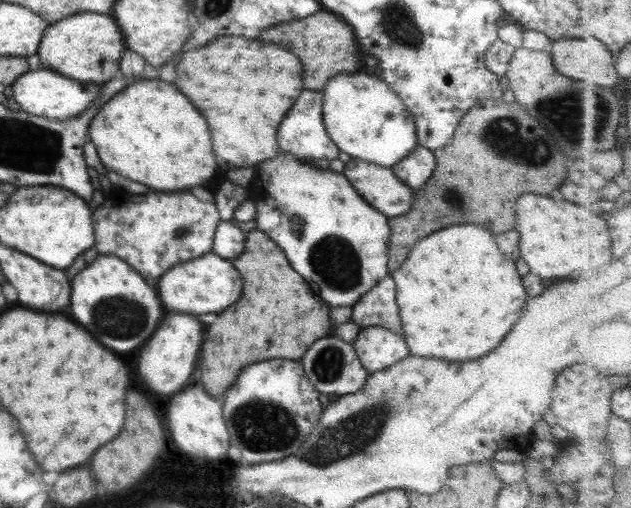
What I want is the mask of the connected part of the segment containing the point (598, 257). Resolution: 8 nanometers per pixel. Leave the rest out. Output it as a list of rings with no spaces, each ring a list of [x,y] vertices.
[[[524,193],[518,197],[516,201],[516,223],[514,223],[514,231],[520,233],[519,255],[524,259],[524,263],[530,267],[530,273],[542,277],[542,279],[564,279],[568,277],[572,271],[578,269],[598,269],[604,267],[606,263],[610,263],[610,227],[608,219],[602,219],[594,209],[586,211],[580,209],[578,205],[572,205],[564,199],[554,201],[542,195],[532,195],[532,193]]]

